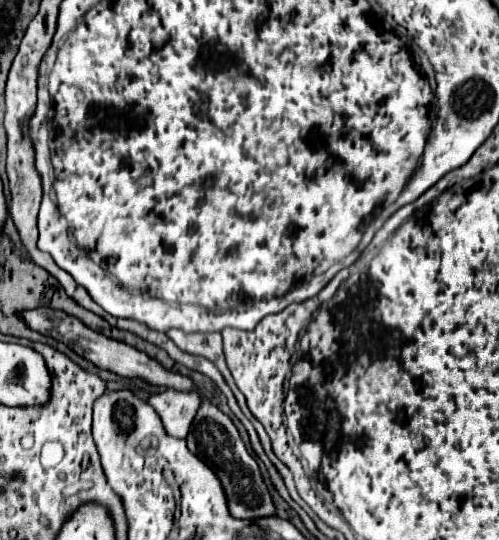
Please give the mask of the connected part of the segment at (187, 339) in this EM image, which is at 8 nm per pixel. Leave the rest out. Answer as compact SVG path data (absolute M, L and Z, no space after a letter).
M171 329L169 331L169 339L175 341L177 347L181 347L185 353L191 355L201 355L211 359L217 369L221 371L221 375L225 377L227 385L231 387L231 391L237 389L227 365L225 365L225 357L223 357L223 343L221 343L221 333L185 333L179 329Z

